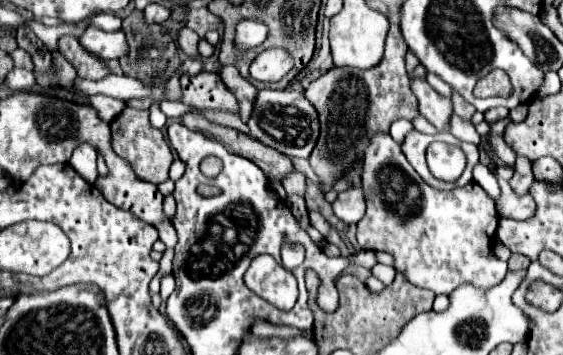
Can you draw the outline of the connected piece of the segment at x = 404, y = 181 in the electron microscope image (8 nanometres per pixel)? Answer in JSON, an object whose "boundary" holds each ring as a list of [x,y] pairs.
{"boundary":[[[375,133],[365,149],[365,165],[363,165],[363,189],[367,201],[367,213],[357,223],[357,241],[363,249],[369,251],[387,251],[395,257],[395,269],[405,273],[405,277],[423,289],[433,293],[449,295],[459,285],[473,285],[479,289],[491,289],[499,285],[505,277],[507,263],[483,255],[489,251],[495,239],[495,229],[499,223],[493,199],[477,185],[467,183],[465,187],[455,187],[453,191],[443,191],[427,185],[419,173],[409,165],[401,147],[393,141],[389,133]]]}

